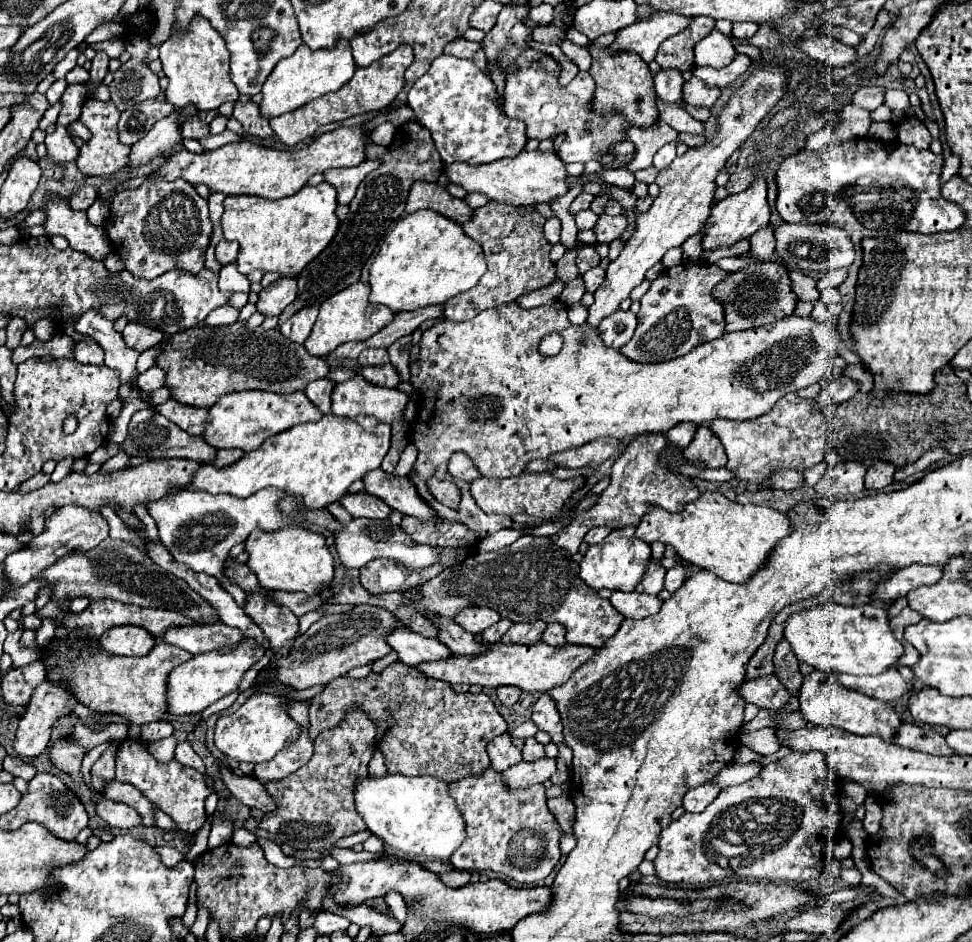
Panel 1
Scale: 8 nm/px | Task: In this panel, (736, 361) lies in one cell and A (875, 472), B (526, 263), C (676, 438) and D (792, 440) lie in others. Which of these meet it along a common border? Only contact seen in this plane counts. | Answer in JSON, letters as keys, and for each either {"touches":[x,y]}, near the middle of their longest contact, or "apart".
{"A":"apart","B":{"touches":[479,312]},"C":{"touches":[683,422]},"D":{"touches":[757,416]}}

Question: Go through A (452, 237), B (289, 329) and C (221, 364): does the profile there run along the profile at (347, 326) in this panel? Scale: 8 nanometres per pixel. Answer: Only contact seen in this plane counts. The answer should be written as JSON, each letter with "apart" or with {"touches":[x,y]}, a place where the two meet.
{"A":{"touches":[378,303]},"B":{"touches":[312,325]},"C":{"touches":[311,352]}}

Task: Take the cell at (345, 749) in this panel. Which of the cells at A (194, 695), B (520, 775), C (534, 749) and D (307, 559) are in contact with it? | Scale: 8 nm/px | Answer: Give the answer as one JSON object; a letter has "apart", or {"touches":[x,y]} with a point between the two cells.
{"A":"apart","B":"apart","C":"apart","D":"apart"}

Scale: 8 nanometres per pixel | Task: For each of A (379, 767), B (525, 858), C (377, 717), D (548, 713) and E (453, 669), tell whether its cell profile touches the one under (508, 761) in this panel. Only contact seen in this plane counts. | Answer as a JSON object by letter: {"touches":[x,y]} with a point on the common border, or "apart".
{"A":"apart","B":{"touches":[494,769]},"C":{"touches":[488,743]},"D":"apart","E":"apart"}

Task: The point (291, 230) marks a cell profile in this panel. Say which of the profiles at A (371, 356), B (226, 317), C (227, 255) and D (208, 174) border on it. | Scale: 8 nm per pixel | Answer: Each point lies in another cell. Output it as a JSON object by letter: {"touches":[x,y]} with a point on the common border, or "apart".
{"A":"apart","B":"apart","C":{"touches":[237,243]},"D":{"touches":[267,198]}}

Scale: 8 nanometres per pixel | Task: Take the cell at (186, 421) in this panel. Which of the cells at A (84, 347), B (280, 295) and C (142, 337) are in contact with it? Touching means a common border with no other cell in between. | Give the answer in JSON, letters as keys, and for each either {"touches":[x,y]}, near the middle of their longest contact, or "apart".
{"A":"apart","B":"apart","C":"apart"}

